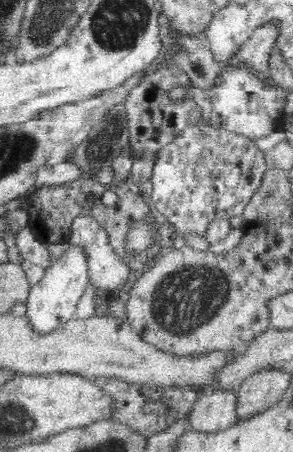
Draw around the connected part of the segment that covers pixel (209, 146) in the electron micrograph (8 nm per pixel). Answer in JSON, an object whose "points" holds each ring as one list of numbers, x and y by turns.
{"points":[[200,117,197,125,185,127,179,135,159,148,150,179,153,190,147,199,177,229,177,237,186,234,206,237,207,228,214,220,230,220,231,217,241,215,251,194,259,187,267,165,267,159,254,140,225,128,215,127,209,124,209,120]]}

